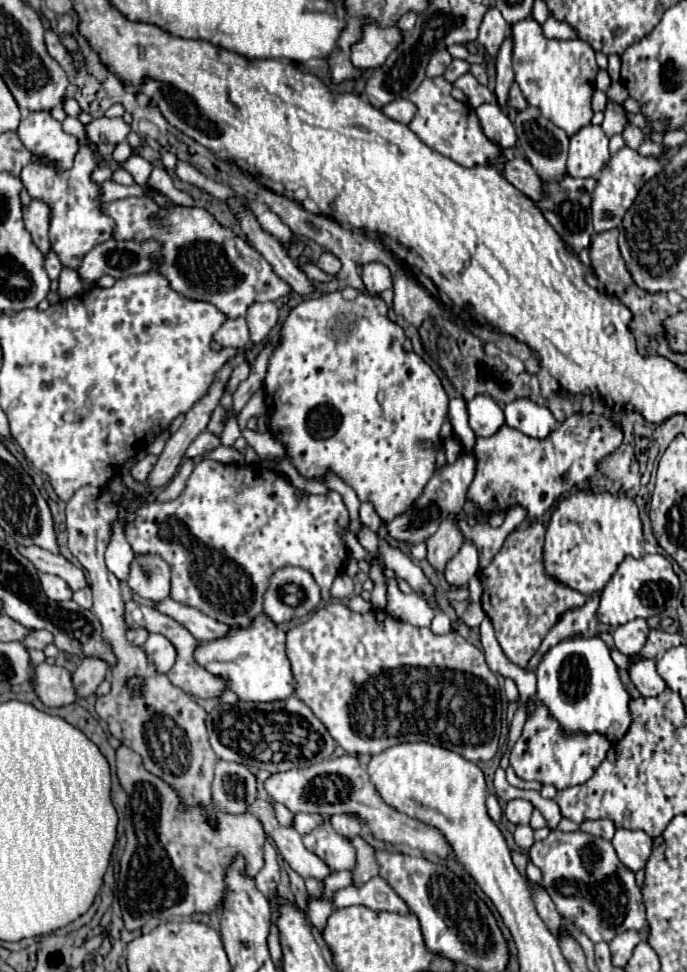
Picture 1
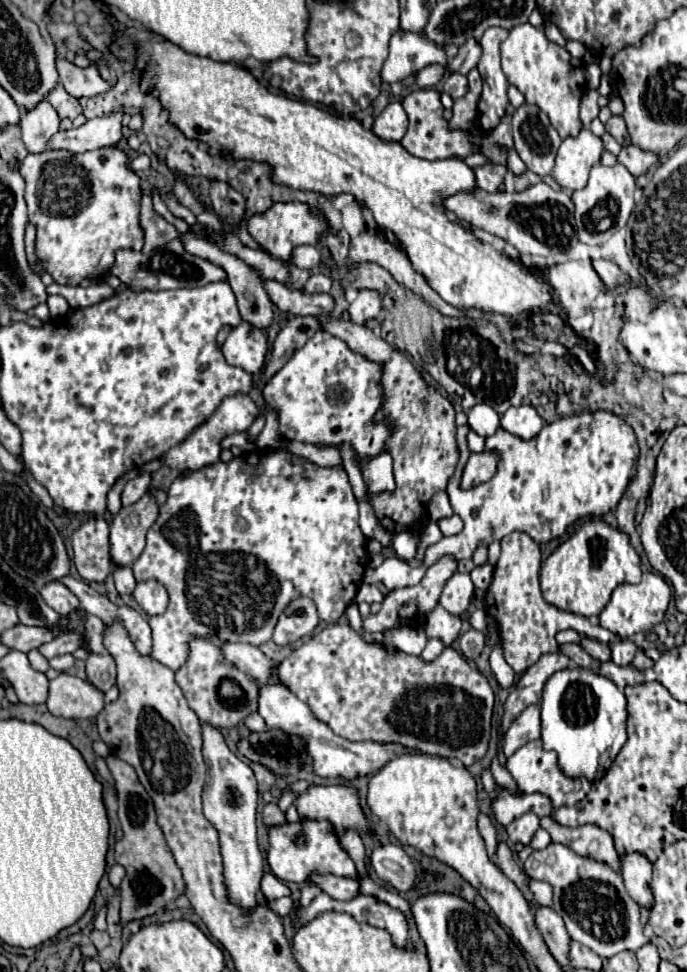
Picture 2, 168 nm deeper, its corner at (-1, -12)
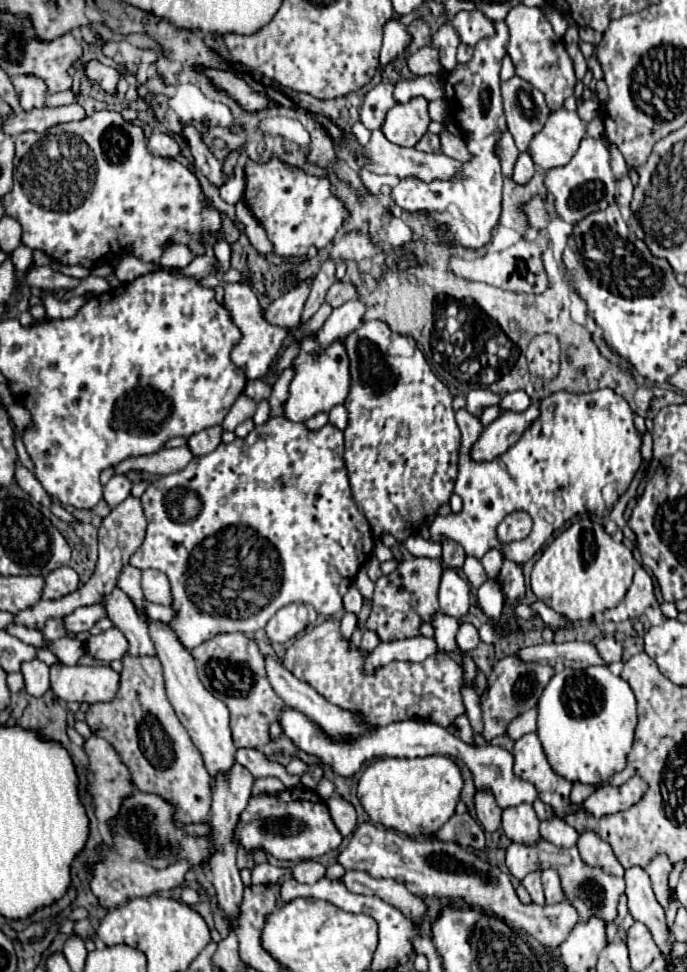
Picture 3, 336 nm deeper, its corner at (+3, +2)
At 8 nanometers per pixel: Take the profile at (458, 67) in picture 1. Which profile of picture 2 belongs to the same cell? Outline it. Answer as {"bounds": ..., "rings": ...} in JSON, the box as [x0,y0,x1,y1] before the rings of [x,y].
{"bounds":[449,40,481,74],"rings":[[[467,40],[467,44],[459,46],[457,56],[449,62],[449,72],[467,74],[471,68],[477,66],[479,58],[481,58],[481,44],[479,44],[479,40]]]}

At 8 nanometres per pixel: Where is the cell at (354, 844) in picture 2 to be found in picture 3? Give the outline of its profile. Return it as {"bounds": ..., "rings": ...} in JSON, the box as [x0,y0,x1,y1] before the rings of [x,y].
{"bounds":[327,796,357,836],"rings":[[[335,796],[335,798],[329,798],[327,800],[327,806],[329,806],[329,812],[331,812],[331,818],[337,826],[337,830],[343,834],[343,836],[349,836],[353,834],[355,826],[357,826],[357,818],[355,818],[355,808],[343,800],[341,796]]]}

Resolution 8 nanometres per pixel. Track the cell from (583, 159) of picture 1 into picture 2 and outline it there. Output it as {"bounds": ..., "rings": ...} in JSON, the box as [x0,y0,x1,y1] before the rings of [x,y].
{"bounds":[551,128,601,190],"rings":[[[583,128],[579,136],[567,136],[555,156],[555,168],[551,176],[561,188],[579,190],[587,184],[589,170],[601,160],[601,138],[589,128]]]}

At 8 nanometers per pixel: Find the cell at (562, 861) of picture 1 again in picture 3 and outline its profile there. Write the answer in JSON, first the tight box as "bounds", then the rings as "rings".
{"bounds":[507,838,625,924],"rings":[[[543,838],[537,840],[537,844],[533,846],[513,842],[507,848],[507,868],[519,880],[523,880],[529,872],[543,870],[543,868],[555,868],[561,876],[561,888],[565,894],[565,902],[569,902],[577,910],[581,922],[587,922],[591,916],[595,916],[595,918],[601,918],[605,924],[611,924],[617,918],[617,902],[619,902],[619,896],[625,892],[625,880],[603,872],[603,868],[599,866],[585,864],[579,856],[577,846],[559,848]]]}

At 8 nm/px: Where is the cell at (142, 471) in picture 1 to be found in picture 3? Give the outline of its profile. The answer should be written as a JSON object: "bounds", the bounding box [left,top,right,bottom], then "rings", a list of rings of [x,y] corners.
{"bounds":[103,474,133,508],"rings":[[[115,474],[103,488],[105,502],[111,508],[115,508],[117,504],[121,504],[131,494],[131,486],[133,486],[133,482],[125,474]]]}

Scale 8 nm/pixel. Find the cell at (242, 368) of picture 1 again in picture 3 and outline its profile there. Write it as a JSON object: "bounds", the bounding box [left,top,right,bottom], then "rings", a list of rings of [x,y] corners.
{"bounds":[187,426,223,456],"rings":[[[221,426],[205,428],[205,430],[197,432],[197,434],[191,434],[187,438],[187,446],[193,452],[193,456],[209,454],[211,450],[215,450],[221,444],[221,434],[223,434],[223,428]]]}

